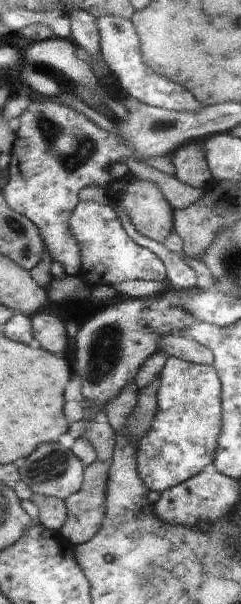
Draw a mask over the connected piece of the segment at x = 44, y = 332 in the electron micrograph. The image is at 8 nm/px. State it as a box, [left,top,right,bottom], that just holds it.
[30,311,69,354]

